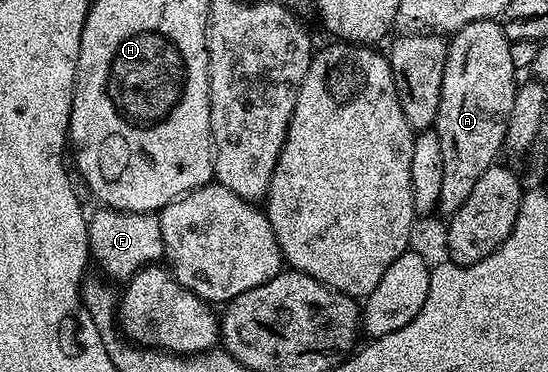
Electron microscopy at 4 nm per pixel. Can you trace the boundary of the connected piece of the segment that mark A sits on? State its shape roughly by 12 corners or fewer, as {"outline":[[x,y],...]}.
{"outline":[[498,18],[450,36],[438,210],[492,167],[517,86]]}

